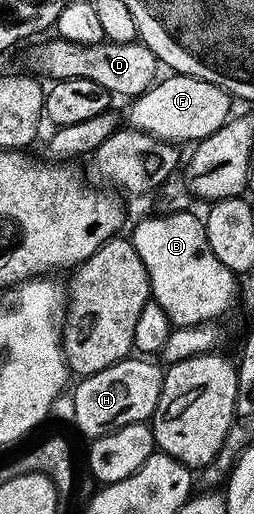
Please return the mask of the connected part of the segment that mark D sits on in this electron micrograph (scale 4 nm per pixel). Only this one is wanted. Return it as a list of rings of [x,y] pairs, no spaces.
[[[54,36],[52,40],[34,51],[34,70],[32,69],[34,74],[42,78],[49,77],[50,82],[63,79],[91,79],[91,83],[99,83],[99,87],[103,87],[111,95],[117,96],[118,93],[119,96],[125,97],[124,99],[132,99],[146,93],[149,86],[158,80],[157,56],[137,41],[115,43],[104,40],[98,45],[79,45],[74,41],[64,41],[59,36]]]

